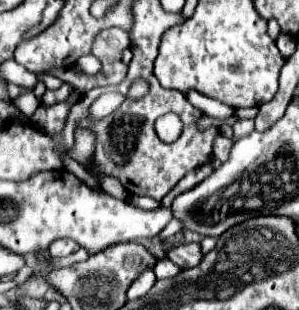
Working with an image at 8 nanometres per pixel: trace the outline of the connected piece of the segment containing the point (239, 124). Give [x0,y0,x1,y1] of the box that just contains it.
[233,119,255,139]

